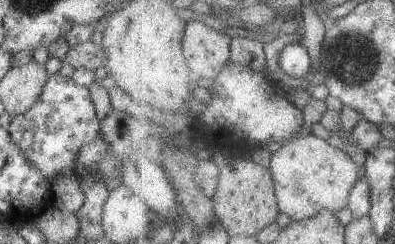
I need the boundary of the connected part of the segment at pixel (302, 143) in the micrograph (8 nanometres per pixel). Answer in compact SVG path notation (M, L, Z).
M314 133L284 143L283 146L272 155L271 166L275 178L277 179L277 196L280 203L282 203L282 211L288 213L290 217L294 217L296 221L302 221L302 219L316 217L324 210L332 210L338 213L338 211L346 209L346 207L350 205L354 186L362 176L362 173L364 173L364 167L365 166L358 165L358 163L348 155L346 150L342 151L342 149L332 145L330 141L318 137L318 135Z

